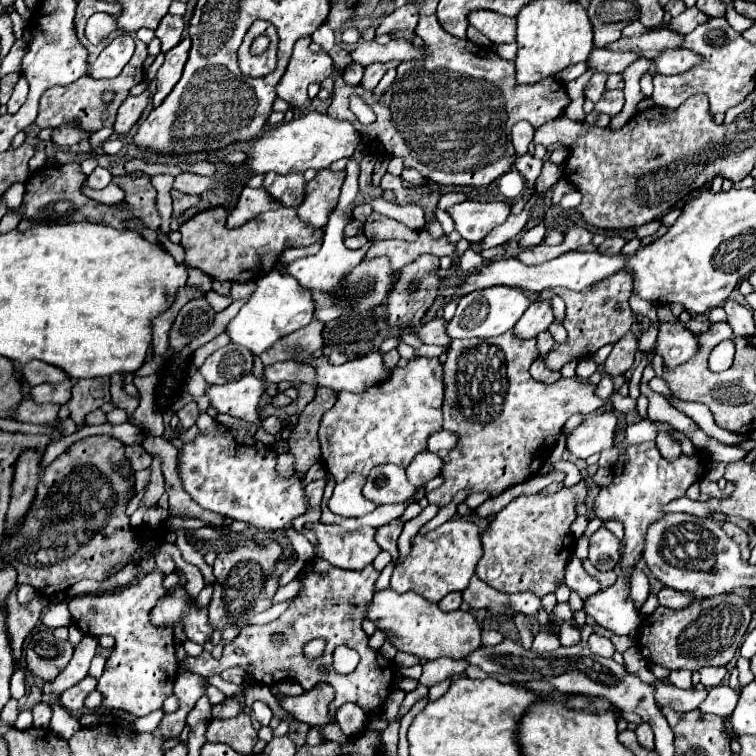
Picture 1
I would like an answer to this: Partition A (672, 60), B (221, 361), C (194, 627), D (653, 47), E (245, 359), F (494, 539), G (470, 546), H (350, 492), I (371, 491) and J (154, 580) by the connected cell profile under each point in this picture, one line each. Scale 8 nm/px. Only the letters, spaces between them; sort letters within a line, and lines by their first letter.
A
B E
C
D
F
G
H
I
J

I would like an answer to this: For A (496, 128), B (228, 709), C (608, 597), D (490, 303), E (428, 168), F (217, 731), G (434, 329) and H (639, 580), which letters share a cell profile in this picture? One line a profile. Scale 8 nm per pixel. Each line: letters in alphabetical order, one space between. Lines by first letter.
A E
B
C
D
F
G
H

